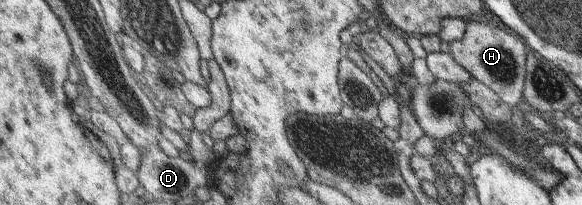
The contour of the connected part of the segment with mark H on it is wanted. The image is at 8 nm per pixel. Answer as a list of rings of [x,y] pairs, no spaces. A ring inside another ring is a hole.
[[[468,21],[464,37],[452,41],[450,55],[454,61],[470,73],[470,76],[489,87],[502,101],[511,107],[522,106],[524,93],[523,80],[526,79],[526,43],[514,33],[507,33],[495,21],[485,24],[479,21]]]

